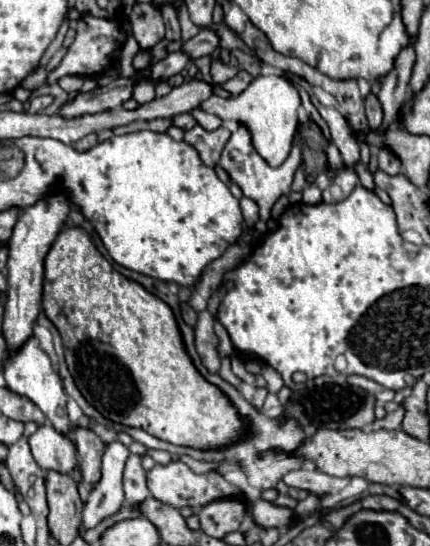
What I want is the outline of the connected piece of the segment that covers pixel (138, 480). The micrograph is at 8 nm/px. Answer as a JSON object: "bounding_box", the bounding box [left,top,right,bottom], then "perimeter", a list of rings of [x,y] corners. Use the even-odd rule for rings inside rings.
{"bounding_box":[123,454,151,506],"perimeter":[[[131,454],[127,458],[123,472],[123,490],[125,490],[125,502],[131,506],[141,504],[141,500],[145,500],[151,494],[147,488],[145,470],[141,466],[141,456],[137,454]]]}

